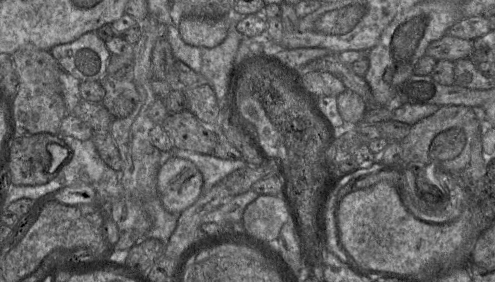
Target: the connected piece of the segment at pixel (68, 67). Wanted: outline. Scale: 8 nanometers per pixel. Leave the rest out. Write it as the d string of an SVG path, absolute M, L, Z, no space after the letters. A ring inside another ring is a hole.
M87 32L76 40L53 46L50 54L62 70L82 81L99 81L107 74L111 56L105 41L95 32Z

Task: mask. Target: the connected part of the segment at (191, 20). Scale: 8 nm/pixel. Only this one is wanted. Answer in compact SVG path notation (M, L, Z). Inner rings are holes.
M231 15L220 18L183 17L179 24L179 33L189 45L212 48L224 40L230 25Z

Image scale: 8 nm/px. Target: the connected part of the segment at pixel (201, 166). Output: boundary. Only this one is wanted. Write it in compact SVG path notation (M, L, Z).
M175 149L160 153L160 166L173 156L189 160L197 166L203 176L203 193L210 191L214 185L221 182L232 172L248 165L242 158L226 160L213 155Z

